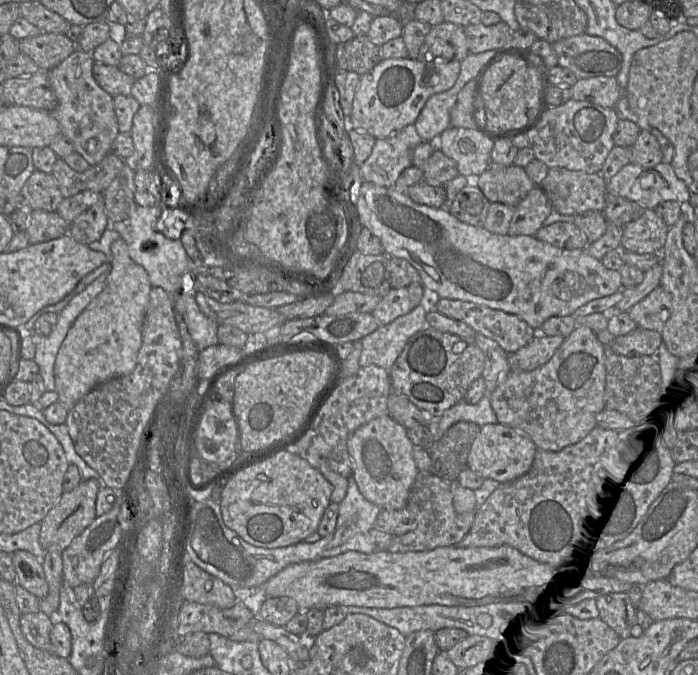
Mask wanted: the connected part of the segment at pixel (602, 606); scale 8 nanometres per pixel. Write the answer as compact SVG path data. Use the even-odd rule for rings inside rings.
M613 592L594 600L598 618L605 622L620 637L629 635L629 629L635 624L635 607L627 593Z

